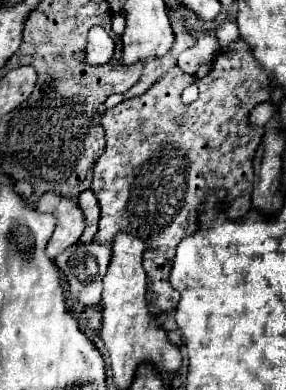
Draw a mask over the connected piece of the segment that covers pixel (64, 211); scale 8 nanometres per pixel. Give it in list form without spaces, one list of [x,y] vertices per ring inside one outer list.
[[[54,193],[42,195],[40,201],[36,203],[36,211],[50,213],[58,219],[56,229],[46,245],[46,255],[54,261],[64,249],[78,243],[78,239],[84,231],[84,215],[82,215],[80,207],[76,205],[76,201],[54,195]]]

